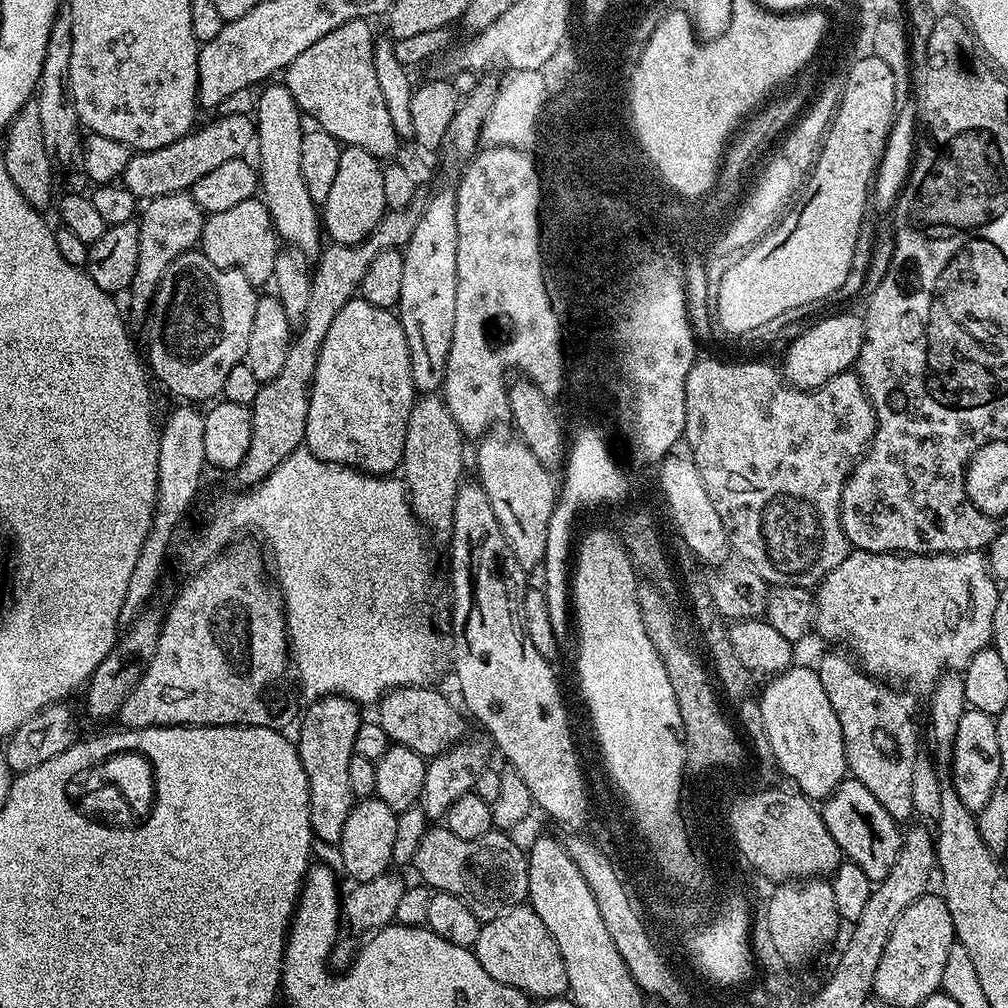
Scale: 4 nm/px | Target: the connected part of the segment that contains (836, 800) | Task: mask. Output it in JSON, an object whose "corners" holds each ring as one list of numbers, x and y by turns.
{"corners":[[844,779,823,801,822,815,826,830,830,830,830,838,838,842,841,853,851,863,862,866,862,874,866,874,866,878,879,882,890,874,890,866,894,866,894,858,898,858,902,828,897,820,886,814,882,802,878,802,862,782]]}

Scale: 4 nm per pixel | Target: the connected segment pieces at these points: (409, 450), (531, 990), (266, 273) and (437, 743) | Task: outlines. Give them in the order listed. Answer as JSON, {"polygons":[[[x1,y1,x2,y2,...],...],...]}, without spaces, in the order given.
{"polygons":[[[424,394,413,403,410,410,410,422,406,426,402,479,408,490,412,512,429,533,431,533,430,531,451,533,454,504,462,483,460,475,464,472,464,443,466,443,464,433,461,432,458,422,454,422,450,410,439,395]],[[530,906,512,908,498,918,483,921,474,951,482,970,486,970,490,978,514,986,529,998,560,998,568,992,562,954,550,930,542,926,542,918,538,918]],[[253,198,211,213,205,219,198,248,214,266,240,272,254,286,261,286,273,279,274,262,282,251,282,244,263,199]],[[425,685,394,688,385,693,376,706,376,722,385,730,389,741,404,745,425,758,444,752,465,735,464,722,457,710,444,695,431,688]]]}

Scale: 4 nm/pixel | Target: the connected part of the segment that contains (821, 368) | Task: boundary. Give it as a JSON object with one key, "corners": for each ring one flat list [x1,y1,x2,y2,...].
{"corners":[[844,312,841,316,828,316,812,324,792,345,784,356,782,375,793,388,811,390,821,388,838,374,849,371,855,365,864,341,864,321,859,315]]}

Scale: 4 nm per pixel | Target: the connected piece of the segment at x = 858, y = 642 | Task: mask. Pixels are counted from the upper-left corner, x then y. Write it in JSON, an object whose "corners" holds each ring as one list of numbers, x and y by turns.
{"corners":[[852,550,842,566,828,572,815,589,814,632,824,640,849,644,868,675,924,694,941,673,963,670,978,650,992,644,994,610,999,597,998,582,988,569,983,551,897,554]]}

